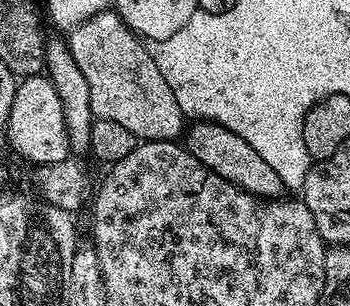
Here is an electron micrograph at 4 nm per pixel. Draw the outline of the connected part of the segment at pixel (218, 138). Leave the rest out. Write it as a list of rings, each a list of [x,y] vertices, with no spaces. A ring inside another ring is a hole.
[[[206,121],[192,123],[195,124],[192,127],[190,124],[185,131],[185,146],[190,155],[197,157],[197,161],[201,161],[201,165],[225,177],[225,181],[229,181],[235,187],[240,187],[242,191],[248,191],[256,199],[278,199],[284,194],[285,188],[281,177],[277,177],[277,173],[269,164],[261,161],[257,149],[253,149],[249,141],[237,137],[237,133],[216,123]]]

